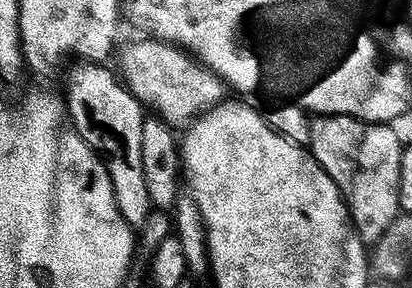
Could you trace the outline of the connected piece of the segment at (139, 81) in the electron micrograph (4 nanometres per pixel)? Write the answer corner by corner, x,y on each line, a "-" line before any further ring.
143,38
131,44
119,56
122,83
134,94
144,109
158,114
172,126
188,121
220,103
225,96
225,85
216,72
210,72
190,52
158,38

